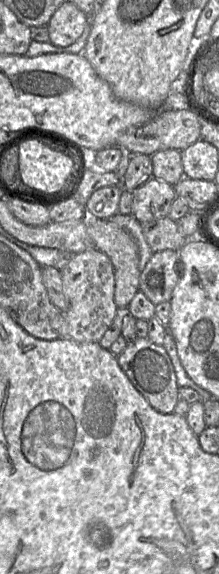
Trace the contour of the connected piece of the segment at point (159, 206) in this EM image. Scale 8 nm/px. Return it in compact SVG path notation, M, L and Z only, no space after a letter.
M150 177L132 191L132 214L140 223L168 216L176 196L174 186L158 178Z

